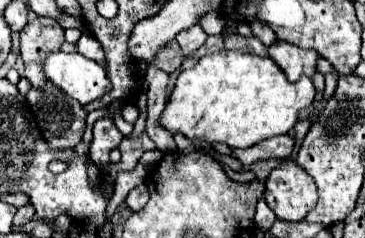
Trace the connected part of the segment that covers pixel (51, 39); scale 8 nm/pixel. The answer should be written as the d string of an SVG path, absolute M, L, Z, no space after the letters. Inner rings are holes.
M36 18L26 24L20 38L20 52L24 60L24 76L32 86L42 86L44 78L44 54L60 50L64 44L64 28L52 18Z

